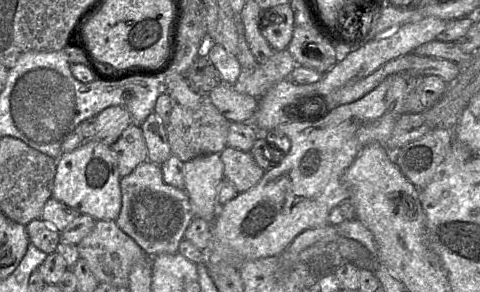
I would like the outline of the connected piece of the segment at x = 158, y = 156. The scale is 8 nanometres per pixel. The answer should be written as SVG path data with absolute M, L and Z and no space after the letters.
M153 111L140 127L148 150L148 161L162 166L172 154L165 124Z

